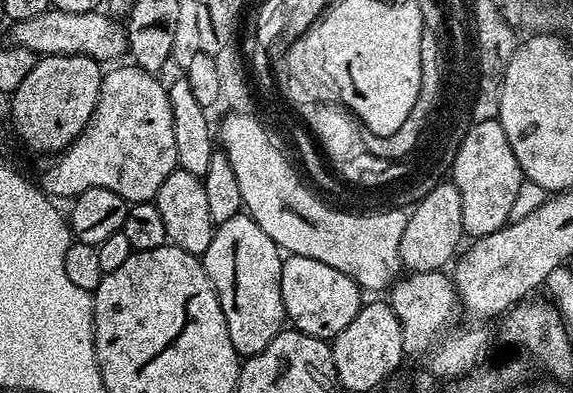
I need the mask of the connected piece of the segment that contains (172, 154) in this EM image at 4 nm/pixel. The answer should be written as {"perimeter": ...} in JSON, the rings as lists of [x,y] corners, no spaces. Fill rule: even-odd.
{"perimeter":[[[129,66],[130,68],[114,68],[105,73],[102,77],[102,85],[100,86],[100,98],[96,102],[96,110],[92,110],[92,118],[88,122],[88,126],[70,143],[70,146],[63,152],[57,153],[53,157],[54,165],[43,174],[40,179],[40,187],[47,196],[51,198],[59,198],[58,196],[67,196],[73,198],[81,194],[89,188],[103,188],[104,190],[112,190],[116,194],[120,194],[128,202],[150,202],[157,197],[160,186],[164,186],[164,178],[168,178],[168,174],[172,174],[174,169],[178,167],[178,159],[176,158],[176,141],[174,141],[172,131],[172,106],[170,105],[170,93],[165,83],[158,81],[159,77],[152,72],[146,72],[137,66]]]}

